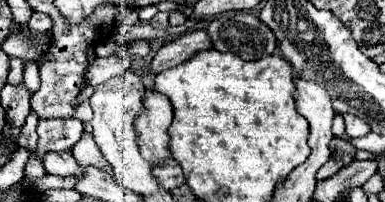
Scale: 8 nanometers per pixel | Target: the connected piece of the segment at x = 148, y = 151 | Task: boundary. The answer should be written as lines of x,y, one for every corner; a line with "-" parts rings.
146,88
146,100
142,100
144,110
134,122
138,132
140,154
150,164
162,164
172,158
168,148
168,126
172,124
172,104
154,88

